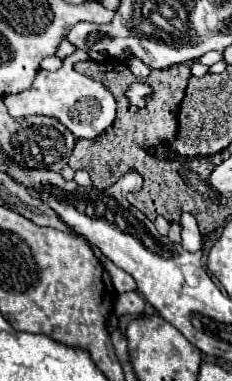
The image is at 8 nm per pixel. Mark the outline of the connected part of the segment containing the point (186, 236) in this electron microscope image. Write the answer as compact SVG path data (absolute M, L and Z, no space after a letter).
M181 214L181 236L183 236L183 248L187 252L197 252L201 248L201 234L199 234L199 226L197 226L197 220L193 214Z

